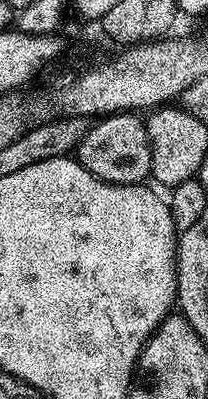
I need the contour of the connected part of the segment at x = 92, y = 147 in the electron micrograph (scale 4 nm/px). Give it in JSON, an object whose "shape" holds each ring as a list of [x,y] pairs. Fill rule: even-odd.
{"shape":[[[119,113],[99,118],[78,143],[76,158],[84,169],[88,169],[88,173],[103,179],[105,183],[132,185],[149,180],[152,149],[143,116],[138,113]]]}

